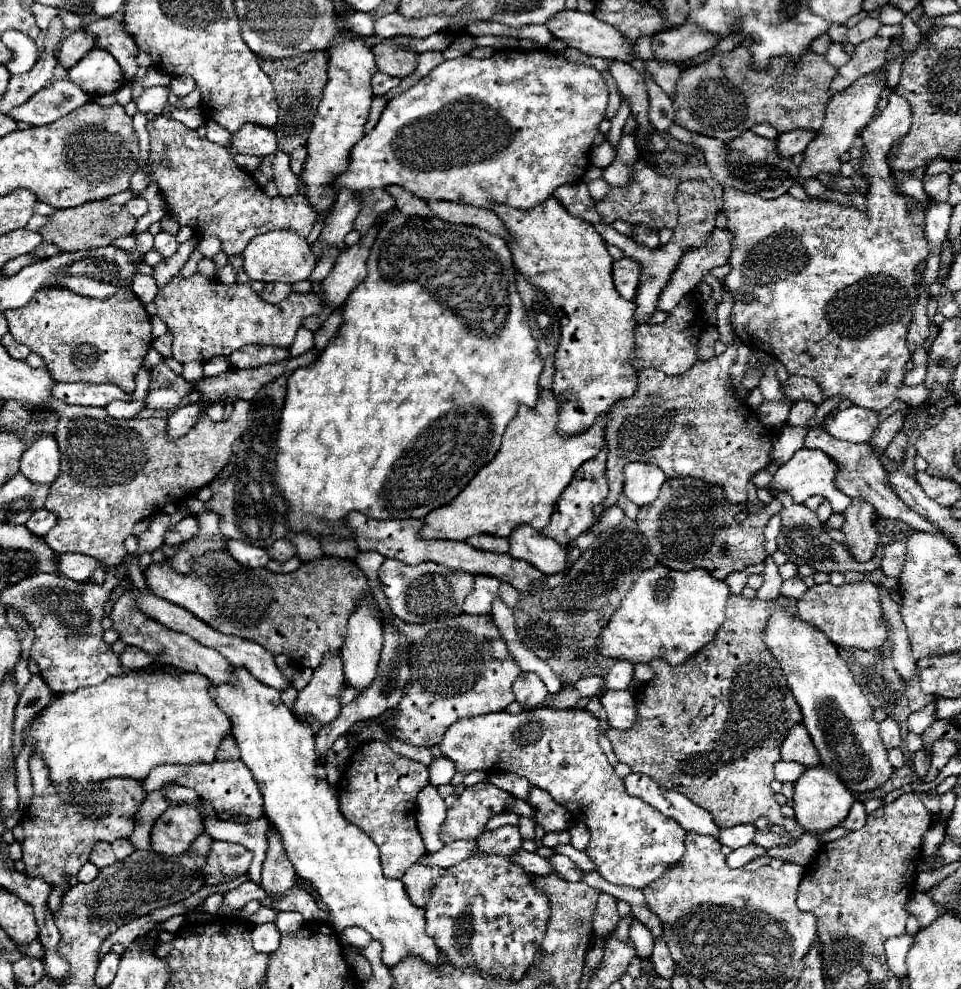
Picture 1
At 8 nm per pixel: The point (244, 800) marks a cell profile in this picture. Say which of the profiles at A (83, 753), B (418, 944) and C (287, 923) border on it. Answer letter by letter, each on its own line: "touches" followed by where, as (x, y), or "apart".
A: touches (177, 763)
B: touches (256, 782)
C: apart

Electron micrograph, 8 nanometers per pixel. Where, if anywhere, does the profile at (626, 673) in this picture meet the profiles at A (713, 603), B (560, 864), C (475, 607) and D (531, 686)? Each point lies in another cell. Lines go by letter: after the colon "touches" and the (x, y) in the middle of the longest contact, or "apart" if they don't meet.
A: touches (626, 661)
B: apart
C: apart
D: apart

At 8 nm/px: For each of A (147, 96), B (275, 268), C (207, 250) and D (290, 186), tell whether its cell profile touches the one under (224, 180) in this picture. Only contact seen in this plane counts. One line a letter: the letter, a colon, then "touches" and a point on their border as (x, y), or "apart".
A: touches (156, 114)
B: touches (270, 231)
C: touches (215, 237)
D: touches (288, 196)

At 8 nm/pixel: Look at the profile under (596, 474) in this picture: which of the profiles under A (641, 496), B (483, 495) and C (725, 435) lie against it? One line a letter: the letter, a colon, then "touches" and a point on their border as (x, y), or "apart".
A: apart
B: touches (569, 484)
C: touches (607, 483)

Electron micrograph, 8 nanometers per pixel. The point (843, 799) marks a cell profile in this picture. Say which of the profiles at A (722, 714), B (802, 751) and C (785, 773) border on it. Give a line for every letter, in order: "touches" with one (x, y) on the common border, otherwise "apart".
A: touches (799, 824)
B: touches (813, 766)
C: touches (799, 776)

